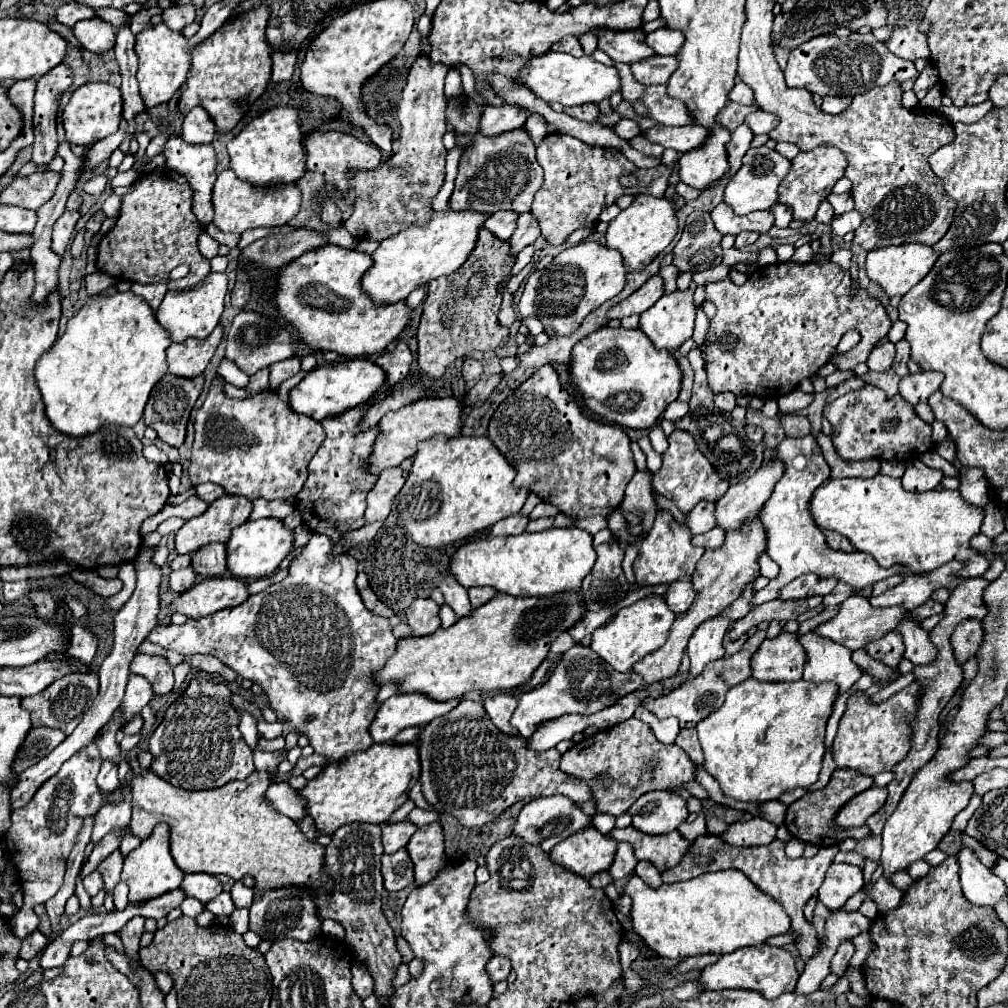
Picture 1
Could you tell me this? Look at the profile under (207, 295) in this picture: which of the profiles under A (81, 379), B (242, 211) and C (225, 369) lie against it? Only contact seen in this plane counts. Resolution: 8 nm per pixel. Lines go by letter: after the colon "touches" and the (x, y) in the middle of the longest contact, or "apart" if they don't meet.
A: touches (163, 327)
B: apart
C: apart

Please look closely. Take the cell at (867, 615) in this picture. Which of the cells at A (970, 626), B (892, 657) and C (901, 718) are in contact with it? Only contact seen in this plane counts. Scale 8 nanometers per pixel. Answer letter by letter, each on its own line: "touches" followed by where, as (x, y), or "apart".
A: apart
B: touches (878, 637)
C: apart

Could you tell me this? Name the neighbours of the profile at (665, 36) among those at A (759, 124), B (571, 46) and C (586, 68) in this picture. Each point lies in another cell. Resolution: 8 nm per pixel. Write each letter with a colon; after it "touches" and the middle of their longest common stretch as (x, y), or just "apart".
A: apart
B: apart
C: apart

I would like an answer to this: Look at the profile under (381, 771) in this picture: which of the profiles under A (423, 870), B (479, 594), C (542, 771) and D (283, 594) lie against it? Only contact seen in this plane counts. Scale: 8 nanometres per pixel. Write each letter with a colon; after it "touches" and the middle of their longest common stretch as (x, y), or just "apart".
A: apart
B: apart
C: touches (419, 760)
D: touches (351, 754)

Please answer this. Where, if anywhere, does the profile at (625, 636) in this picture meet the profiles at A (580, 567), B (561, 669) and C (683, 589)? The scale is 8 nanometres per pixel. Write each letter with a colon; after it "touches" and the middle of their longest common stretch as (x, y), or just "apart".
A: apart
B: touches (607, 661)
C: touches (669, 606)

